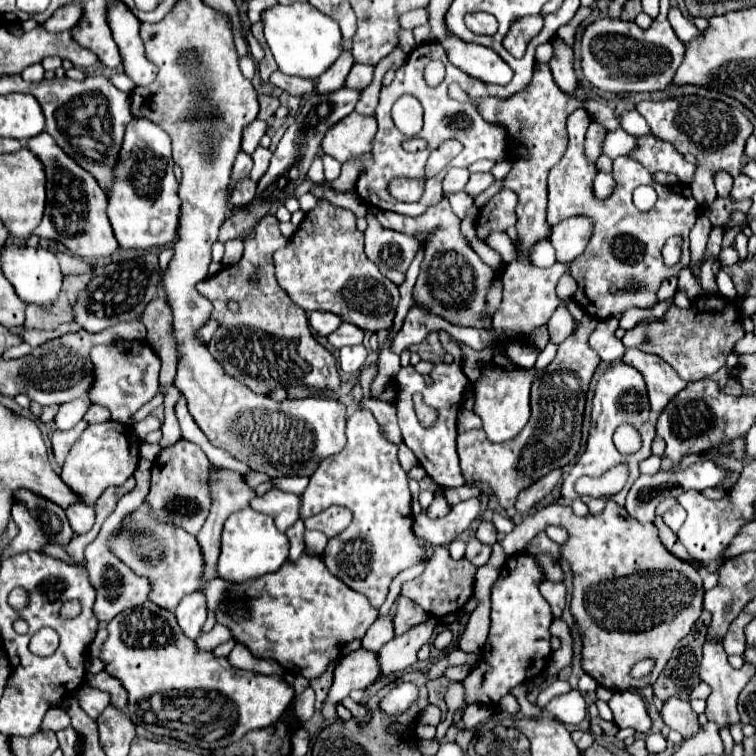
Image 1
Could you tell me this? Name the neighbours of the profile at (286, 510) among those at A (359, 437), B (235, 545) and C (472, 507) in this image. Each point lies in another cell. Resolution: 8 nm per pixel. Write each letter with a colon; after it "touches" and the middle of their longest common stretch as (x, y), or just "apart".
A: touches (300, 508)
B: touches (269, 516)
C: apart

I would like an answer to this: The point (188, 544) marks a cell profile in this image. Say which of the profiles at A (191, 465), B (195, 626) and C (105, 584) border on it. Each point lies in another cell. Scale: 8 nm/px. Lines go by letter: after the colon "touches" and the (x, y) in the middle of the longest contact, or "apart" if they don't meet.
A: touches (167, 523)
B: touches (184, 596)
C: touches (131, 569)

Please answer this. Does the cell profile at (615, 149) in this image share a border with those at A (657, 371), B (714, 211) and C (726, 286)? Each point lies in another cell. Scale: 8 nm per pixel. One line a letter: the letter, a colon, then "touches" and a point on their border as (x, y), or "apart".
A: apart
B: apart
C: apart

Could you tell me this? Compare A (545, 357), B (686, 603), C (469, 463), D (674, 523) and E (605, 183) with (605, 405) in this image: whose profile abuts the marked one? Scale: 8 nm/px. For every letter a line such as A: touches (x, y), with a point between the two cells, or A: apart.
A: apart
B: touches (605, 505)
C: touches (574, 461)
D: apart
E: apart

